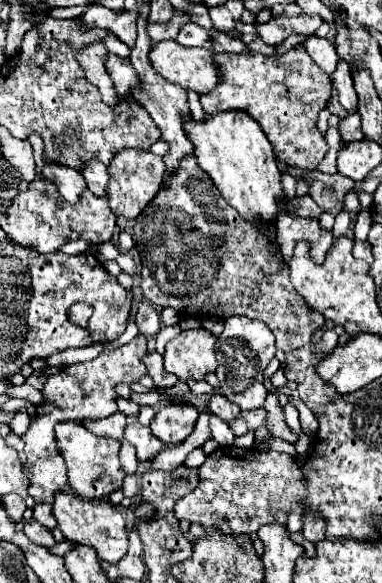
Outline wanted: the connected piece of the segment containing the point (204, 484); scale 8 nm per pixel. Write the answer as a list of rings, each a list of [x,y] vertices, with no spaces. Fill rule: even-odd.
[[[231,445],[219,447],[215,453],[207,455],[205,463],[199,467],[199,485],[179,499],[175,515],[177,519],[199,521],[203,527],[217,527],[217,523],[225,519],[231,533],[237,537],[241,533],[255,533],[261,525],[287,523],[293,503],[303,507],[303,499],[307,499],[303,473],[291,455]]]

